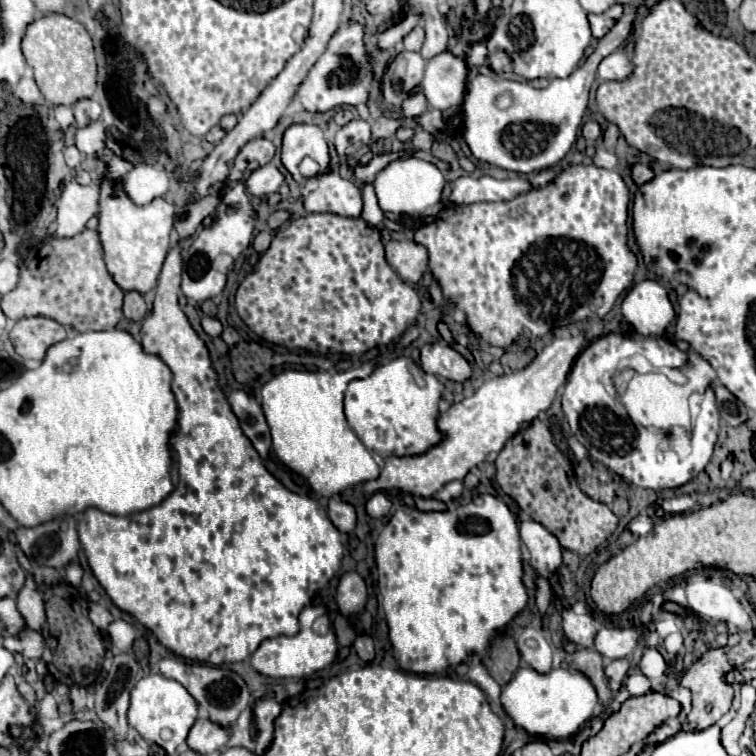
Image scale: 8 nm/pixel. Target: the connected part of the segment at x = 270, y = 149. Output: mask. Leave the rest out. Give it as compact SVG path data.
M256 137L250 143L246 143L240 153L234 159L234 165L230 169L230 181L246 181L250 177L252 171L256 171L258 167L266 165L276 153L276 147L270 139L266 137Z

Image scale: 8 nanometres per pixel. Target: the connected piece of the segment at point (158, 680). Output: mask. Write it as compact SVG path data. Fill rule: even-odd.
M148 675L142 677L132 693L130 693L130 709L128 709L128 723L146 739L168 753L174 753L188 737L190 727L198 717L198 701L174 679L164 675Z

